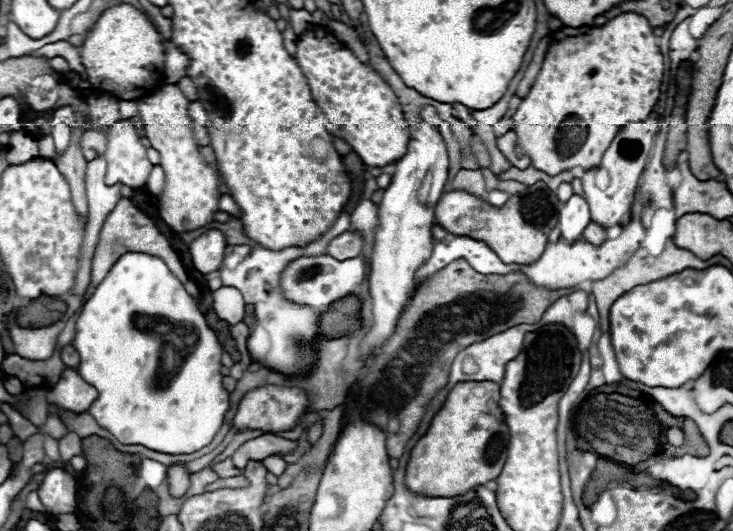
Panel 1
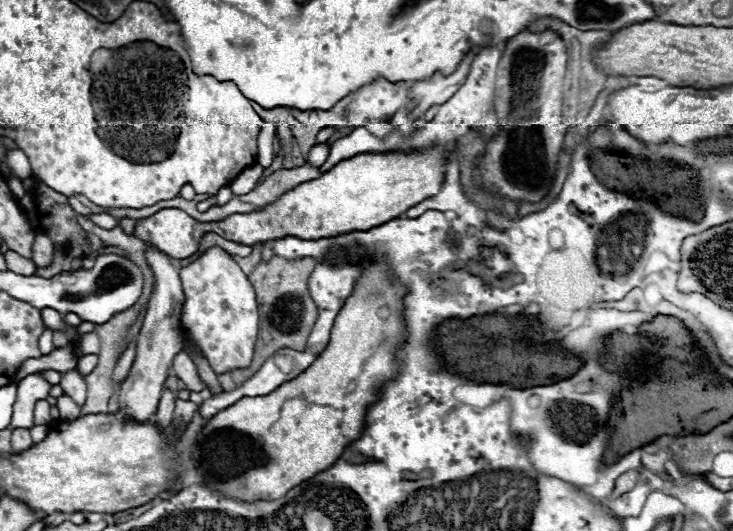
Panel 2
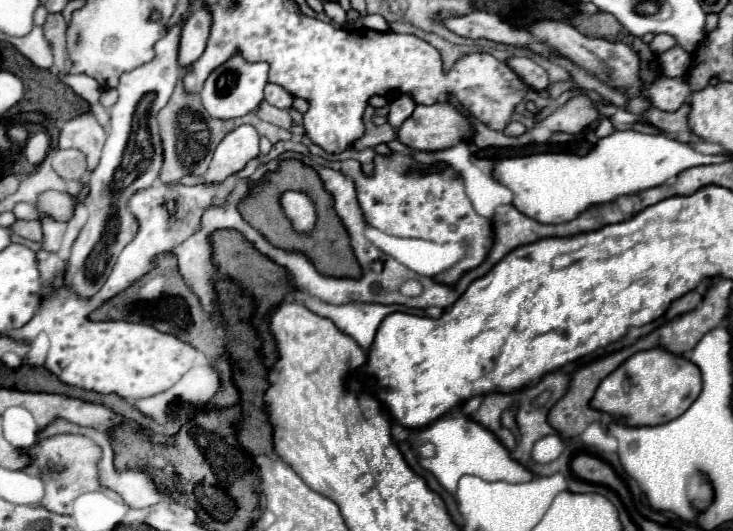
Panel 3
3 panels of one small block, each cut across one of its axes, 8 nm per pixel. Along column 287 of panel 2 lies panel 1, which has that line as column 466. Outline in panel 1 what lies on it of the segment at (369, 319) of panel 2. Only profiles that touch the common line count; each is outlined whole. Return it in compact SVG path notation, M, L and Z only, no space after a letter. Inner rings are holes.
M496 382L456 384L438 414L432 418L428 432L410 452L404 474L406 488L428 498L454 498L486 484L488 480L496 480L506 462L506 446L510 440L498 400L500 386Z

